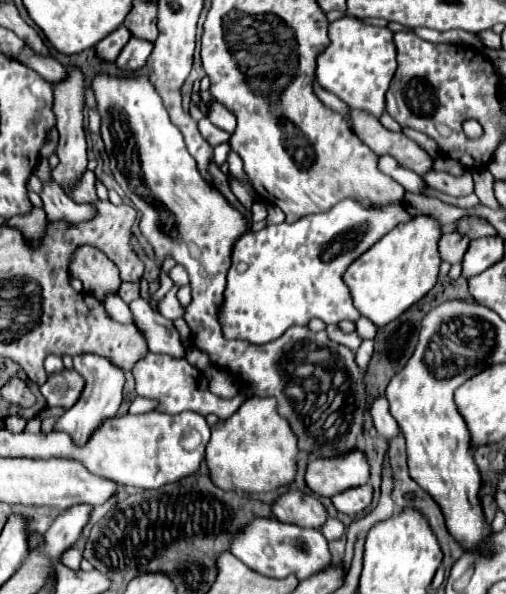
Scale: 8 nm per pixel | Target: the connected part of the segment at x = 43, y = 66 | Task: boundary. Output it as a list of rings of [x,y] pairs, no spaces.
[[[25,47],[25,51],[21,51],[18,60],[27,67],[31,67],[33,71],[37,71],[43,79],[47,79],[51,83],[51,87],[57,87],[69,75],[69,69],[65,65],[61,65],[57,59],[37,57],[29,51],[29,47]]]

